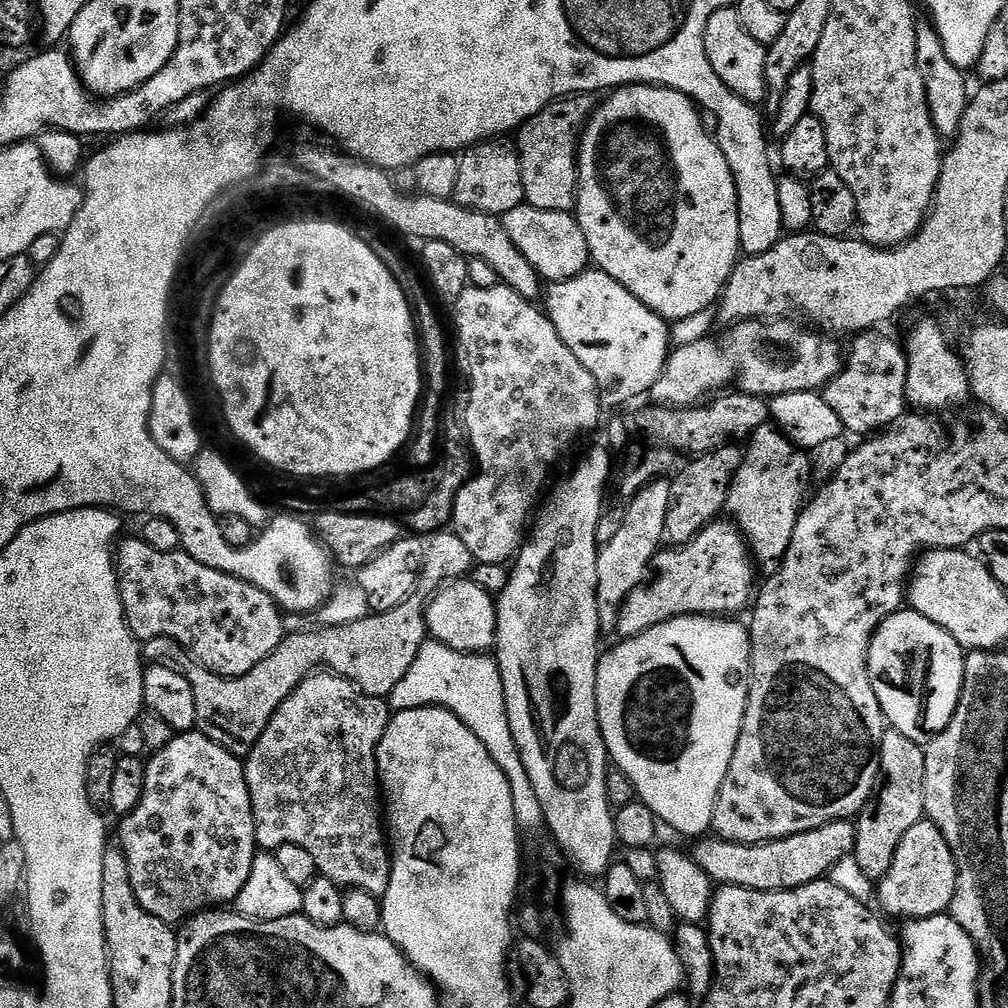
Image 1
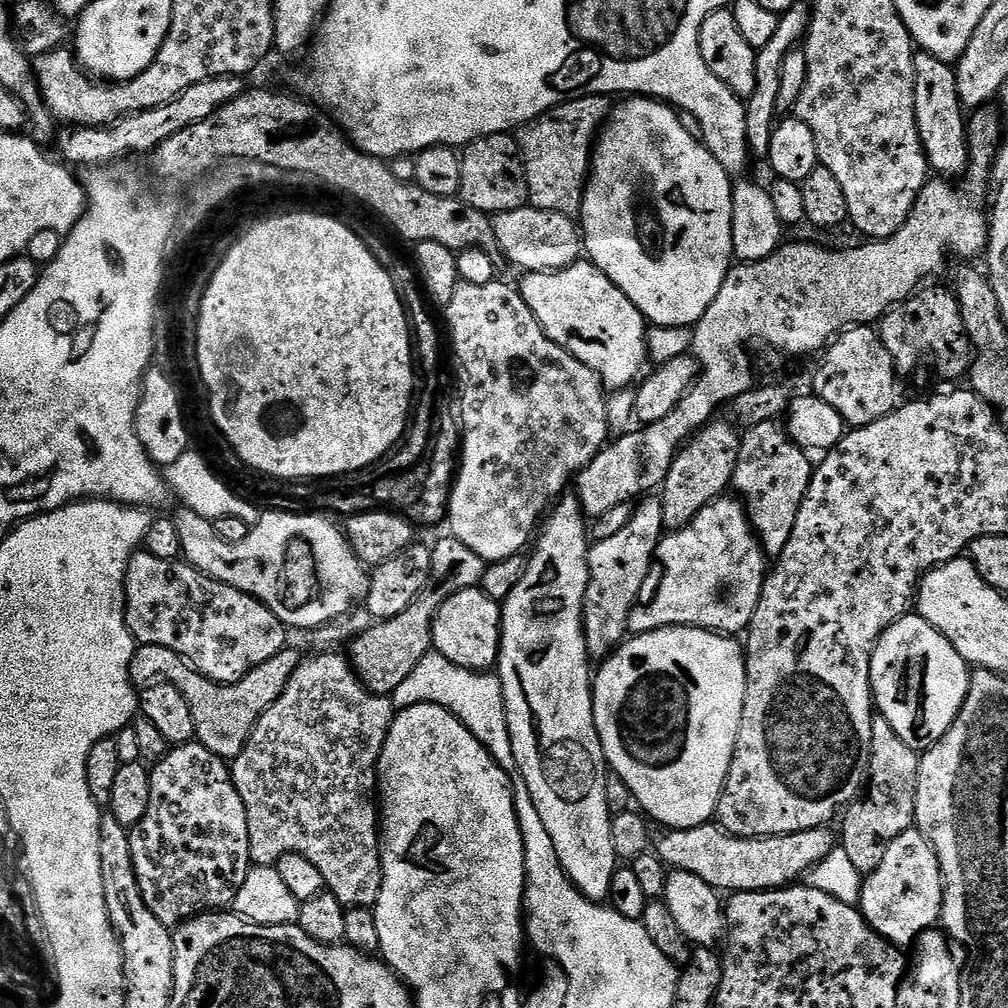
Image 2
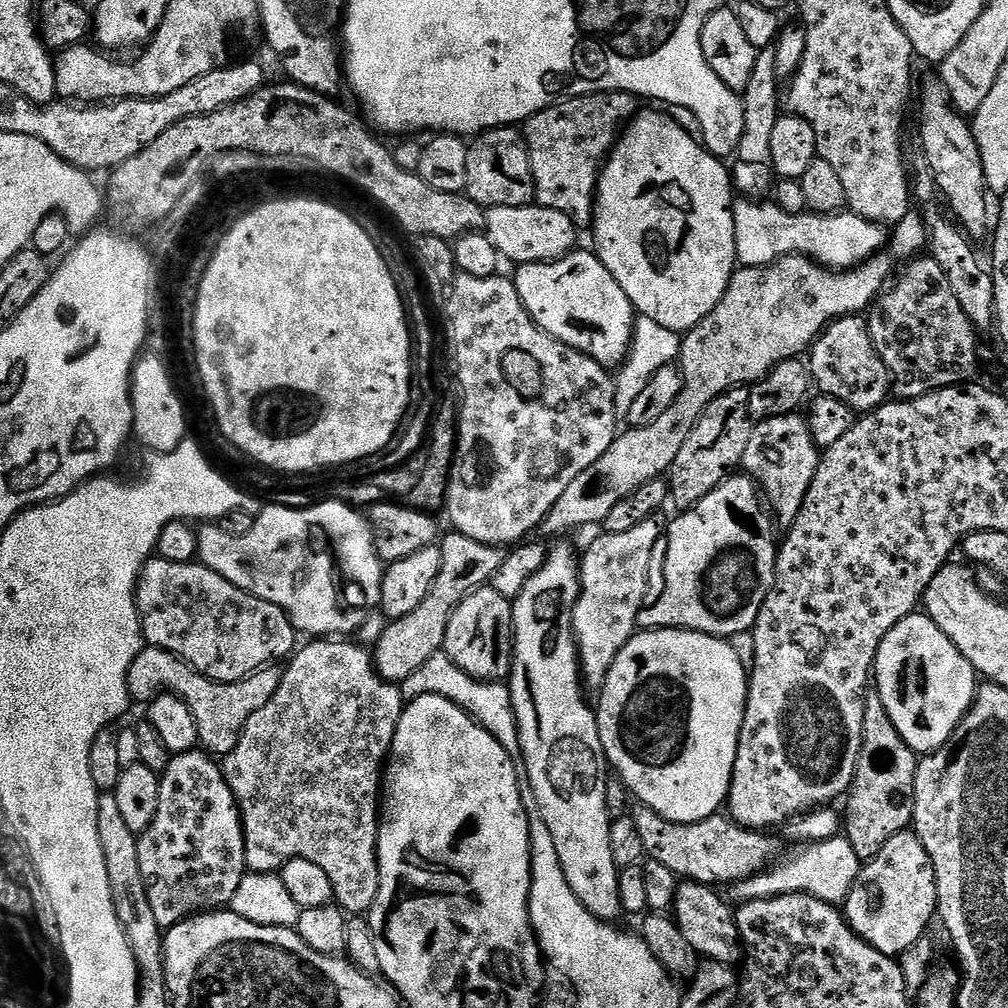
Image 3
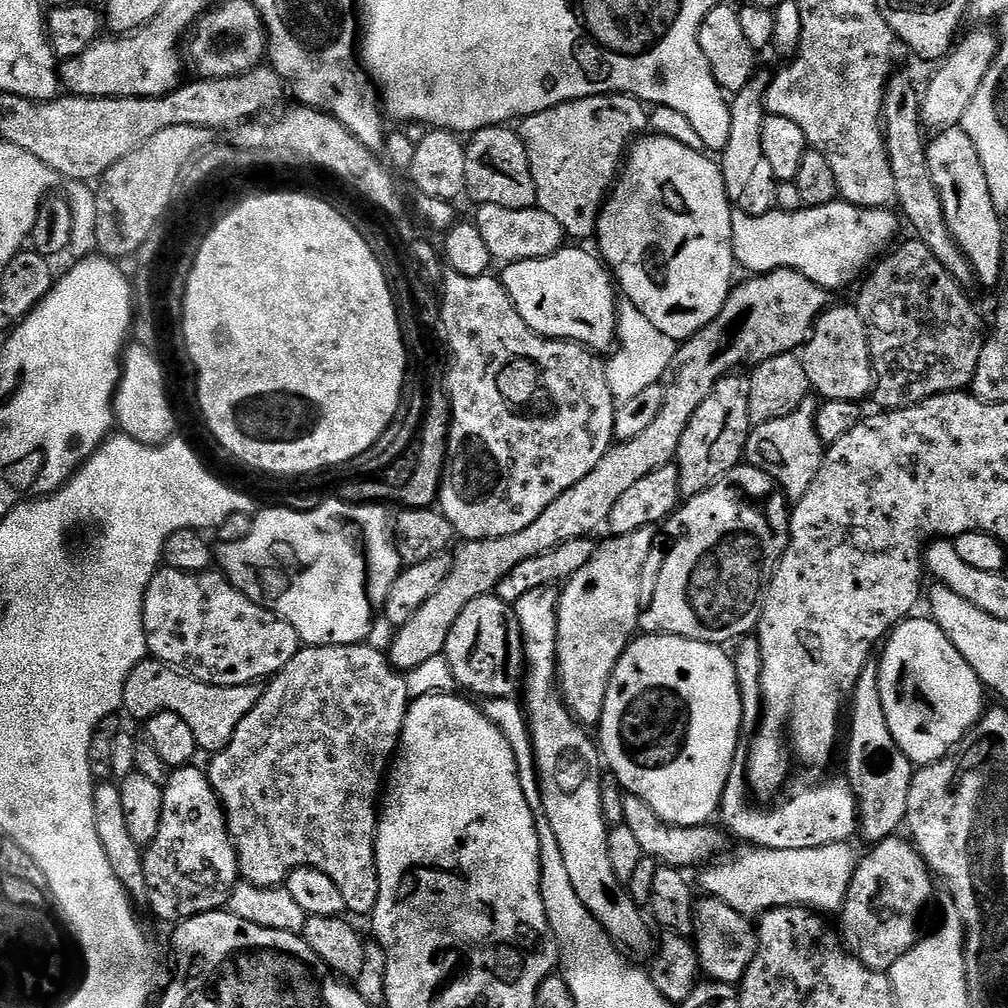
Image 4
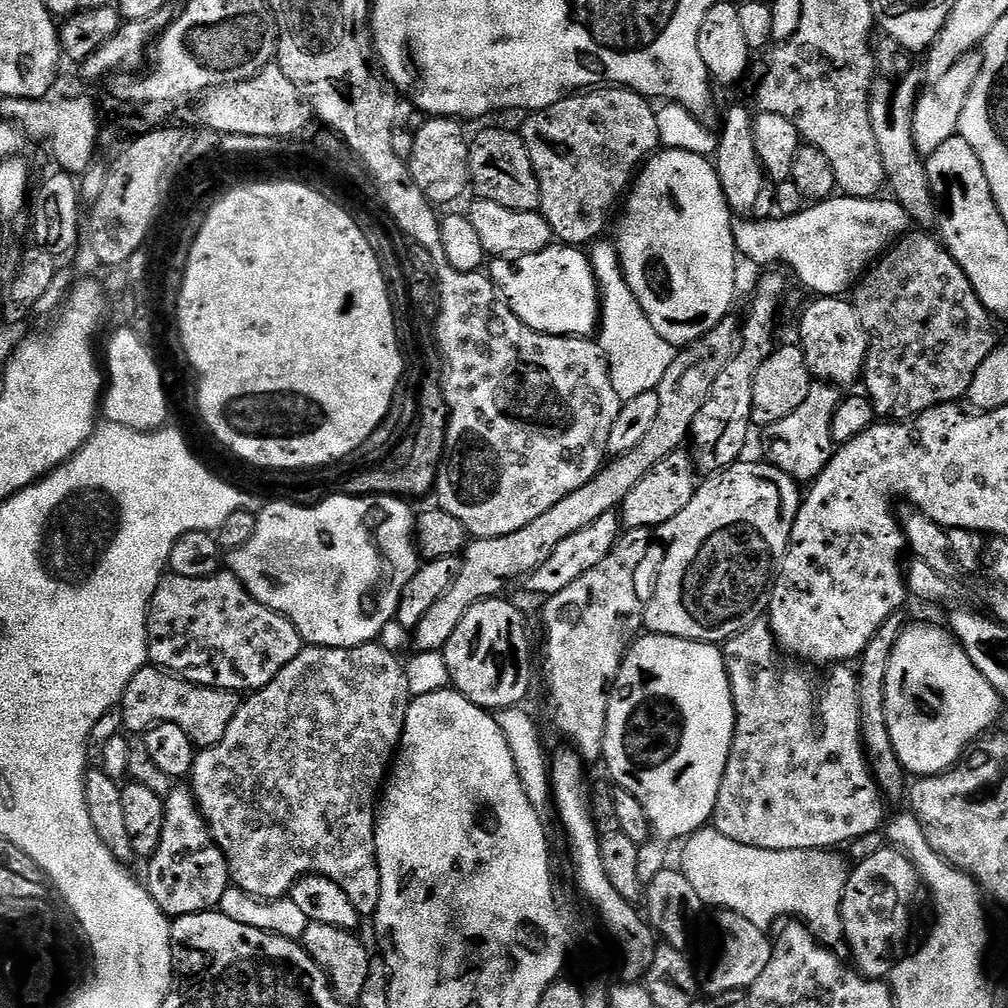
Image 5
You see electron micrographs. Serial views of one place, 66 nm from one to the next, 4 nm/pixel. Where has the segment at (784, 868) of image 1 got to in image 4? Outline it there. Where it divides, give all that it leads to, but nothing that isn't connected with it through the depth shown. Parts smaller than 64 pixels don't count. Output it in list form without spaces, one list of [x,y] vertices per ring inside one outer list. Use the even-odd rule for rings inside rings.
[[[631,794],[623,797],[621,812],[624,815],[622,822],[626,826],[630,826],[630,831],[634,833],[638,846],[642,846],[645,857],[651,858],[661,865],[689,870],[688,868],[694,867],[695,864],[707,865],[709,861],[719,857],[725,851],[725,849],[723,850],[725,833],[719,827],[712,828],[711,823],[689,828],[675,827],[667,824],[662,818],[658,818],[658,814],[654,814],[654,810],[650,810],[650,806],[645,800],[640,800]]]

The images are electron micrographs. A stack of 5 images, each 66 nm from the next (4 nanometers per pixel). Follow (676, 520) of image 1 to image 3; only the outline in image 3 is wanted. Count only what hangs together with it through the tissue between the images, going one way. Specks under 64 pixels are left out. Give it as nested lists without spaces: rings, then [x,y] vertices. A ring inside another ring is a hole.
[[[747,387],[731,388],[730,391],[723,392],[718,398],[714,398],[714,402],[710,402],[708,409],[700,415],[700,420],[694,426],[694,430],[690,430],[690,438],[682,442],[682,450],[678,450],[678,458],[674,458],[666,476],[668,494],[671,503],[677,504],[677,509],[687,510],[698,502],[702,502],[702,498],[706,498],[710,490],[714,490],[741,467],[746,454],[746,442],[750,442],[750,434],[754,427],[754,421],[748,409],[748,393]]]

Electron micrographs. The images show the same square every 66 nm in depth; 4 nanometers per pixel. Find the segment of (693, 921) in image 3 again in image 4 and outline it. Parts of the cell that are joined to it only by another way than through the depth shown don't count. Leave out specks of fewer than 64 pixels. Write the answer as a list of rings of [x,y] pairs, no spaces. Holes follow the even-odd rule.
[[[704,896],[696,903],[694,945],[701,971],[711,980],[734,986],[744,979],[746,970],[756,957],[759,935],[753,923],[733,907],[720,899]]]

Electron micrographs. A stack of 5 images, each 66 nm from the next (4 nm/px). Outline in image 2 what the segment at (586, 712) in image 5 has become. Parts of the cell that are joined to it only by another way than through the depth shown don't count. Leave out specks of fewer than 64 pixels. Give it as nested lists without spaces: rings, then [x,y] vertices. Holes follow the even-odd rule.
[[[644,498],[639,504],[635,507],[630,522],[626,522],[626,526],[618,530],[618,534],[597,540],[588,549],[588,569],[592,577],[584,599],[584,637],[588,643],[588,655],[592,658],[611,656],[625,639],[628,619],[641,599],[640,591],[648,580],[652,564],[654,568],[656,547],[660,545],[660,537],[666,532],[659,499]]]

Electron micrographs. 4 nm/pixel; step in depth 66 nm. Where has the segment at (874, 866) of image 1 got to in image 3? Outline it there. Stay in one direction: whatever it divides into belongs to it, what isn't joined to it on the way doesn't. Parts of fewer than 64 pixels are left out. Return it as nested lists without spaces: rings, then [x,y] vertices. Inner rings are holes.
[[[878,694],[864,697],[862,738],[854,782],[846,796],[848,813],[845,811],[842,816],[842,832],[850,846],[854,846],[854,854],[858,854],[861,862],[867,862],[874,859],[894,834],[911,825],[918,756],[898,734],[894,722],[890,722],[890,714],[886,714],[886,706]]]

